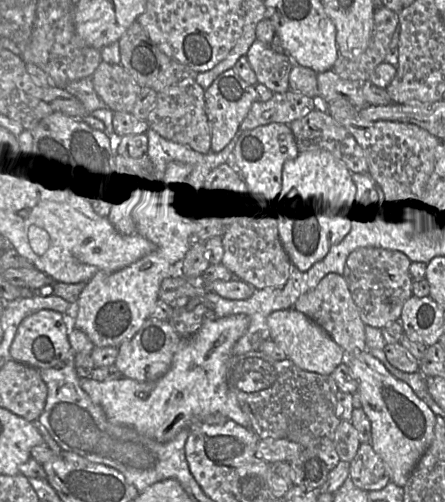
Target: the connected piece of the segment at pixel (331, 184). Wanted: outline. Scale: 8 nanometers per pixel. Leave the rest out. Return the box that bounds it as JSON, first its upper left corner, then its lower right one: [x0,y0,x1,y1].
[276,149,354,271]

